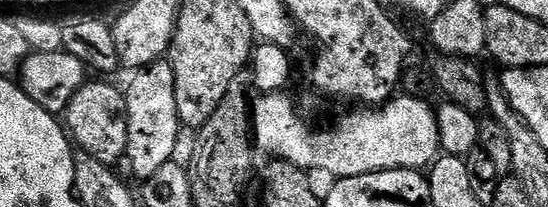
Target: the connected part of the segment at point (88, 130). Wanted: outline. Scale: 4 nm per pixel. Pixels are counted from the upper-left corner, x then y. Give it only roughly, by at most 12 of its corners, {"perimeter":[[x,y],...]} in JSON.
{"perimeter":[[86,81],[63,120],[80,151],[122,161],[127,112],[121,88]]}

